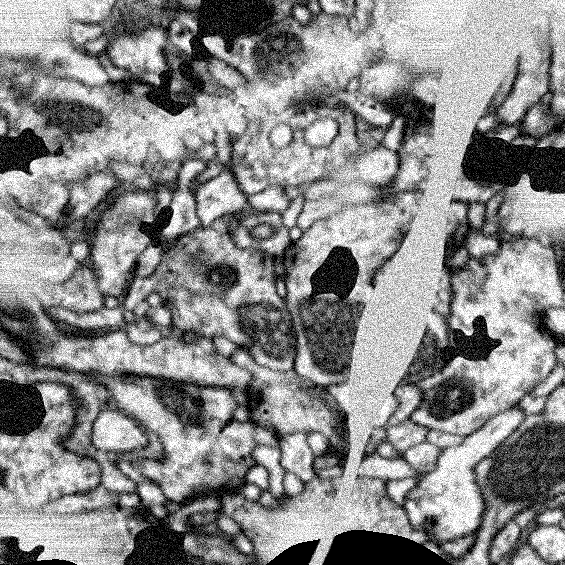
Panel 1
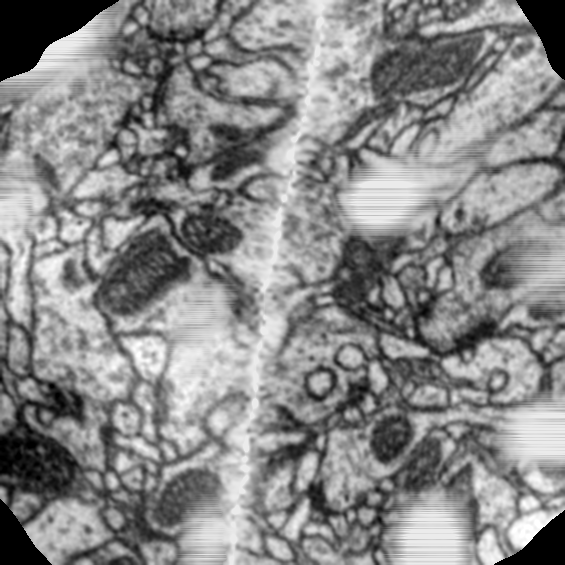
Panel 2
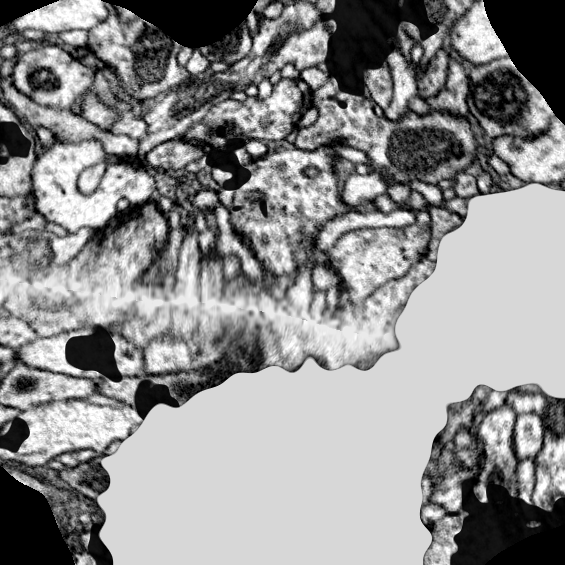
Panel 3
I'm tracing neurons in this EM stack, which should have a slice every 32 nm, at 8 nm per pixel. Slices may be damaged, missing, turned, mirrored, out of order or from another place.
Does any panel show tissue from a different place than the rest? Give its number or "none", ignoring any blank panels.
none

